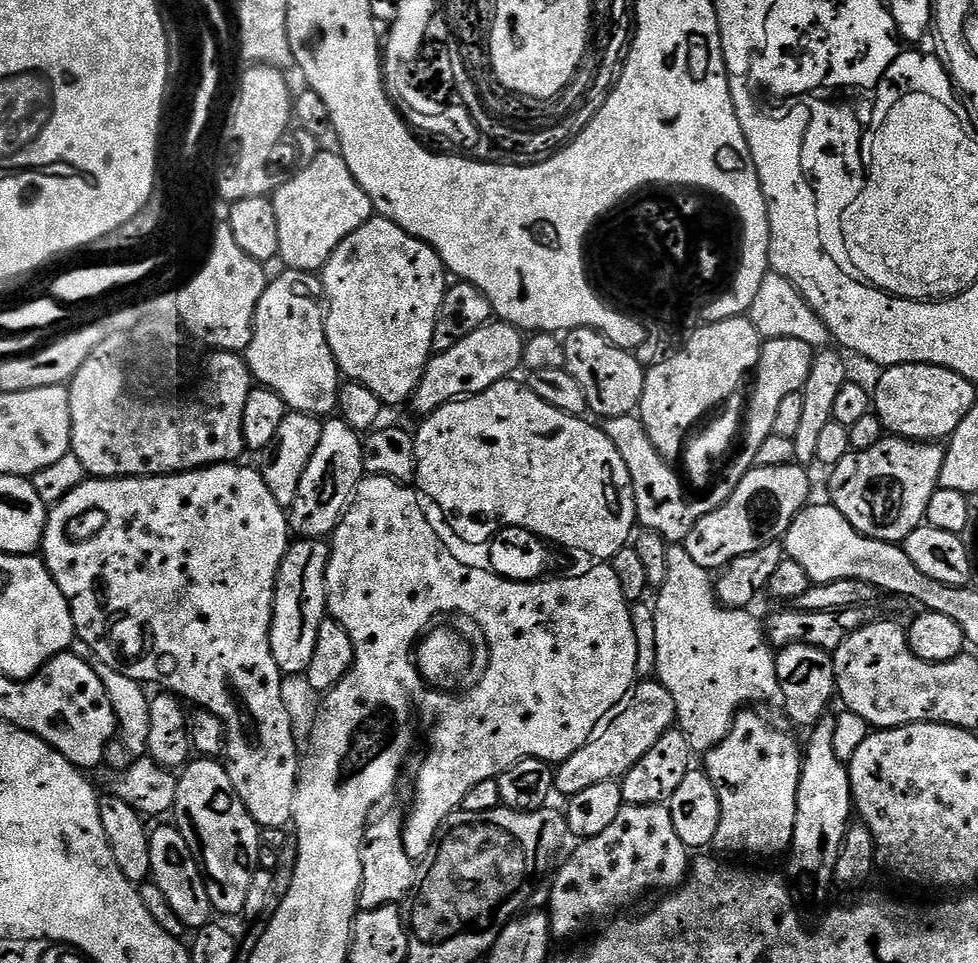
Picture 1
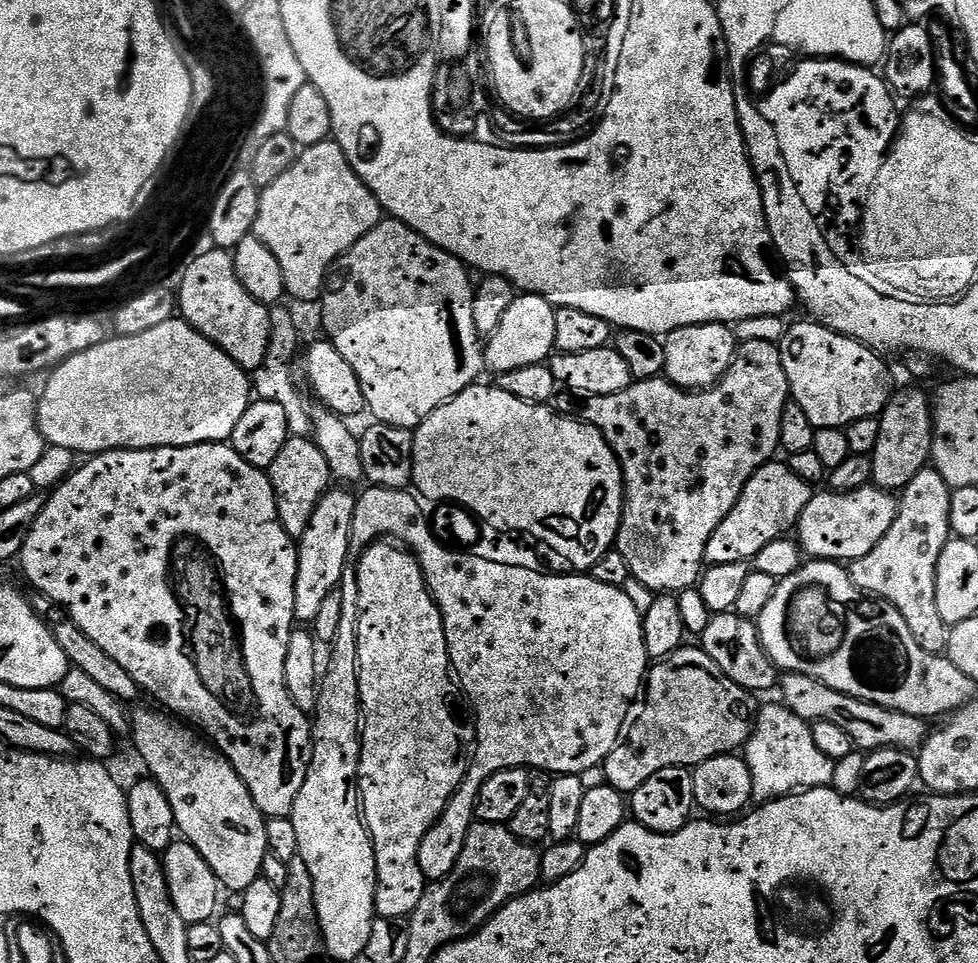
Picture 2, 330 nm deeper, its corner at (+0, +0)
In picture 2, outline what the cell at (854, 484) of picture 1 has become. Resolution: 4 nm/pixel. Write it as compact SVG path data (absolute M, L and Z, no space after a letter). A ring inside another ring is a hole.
M869 486L854 490L850 494L820 491L813 495L806 510L802 510L798 525L798 543L809 557L837 562L857 560L870 554L870 550L874 550L878 542L882 542L886 530L894 526L898 500L887 488Z

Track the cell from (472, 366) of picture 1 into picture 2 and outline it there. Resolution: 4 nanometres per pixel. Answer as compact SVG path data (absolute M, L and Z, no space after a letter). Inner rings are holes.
M520 294L510 310L506 310L498 330L487 337L484 344L484 366L490 373L499 374L510 370L522 370L522 366L534 366L545 363L553 355L556 343L554 342L554 318L557 307L551 304L544 296Z

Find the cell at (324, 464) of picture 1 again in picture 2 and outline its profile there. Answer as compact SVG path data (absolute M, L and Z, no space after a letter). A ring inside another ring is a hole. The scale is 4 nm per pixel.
M346 488L329 489L319 500L306 534L299 539L299 570L296 572L294 594L294 612L299 623L310 624L316 620L323 599L339 587L350 560L349 540L355 509L356 496L353 491Z

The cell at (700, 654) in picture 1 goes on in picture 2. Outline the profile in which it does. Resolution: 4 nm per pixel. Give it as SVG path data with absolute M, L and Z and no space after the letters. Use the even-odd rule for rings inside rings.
M783 703L768 704L754 716L752 737L743 749L752 775L752 799L756 802L778 800L801 790L829 787L834 778L834 762L818 750L812 724L798 718Z

